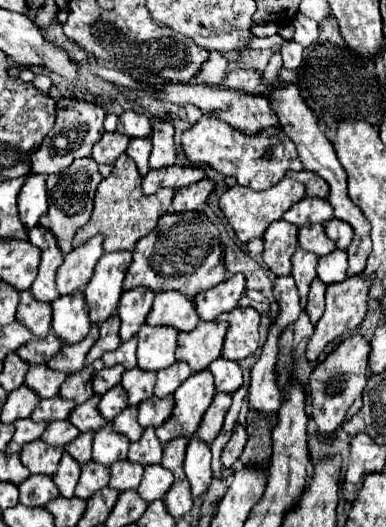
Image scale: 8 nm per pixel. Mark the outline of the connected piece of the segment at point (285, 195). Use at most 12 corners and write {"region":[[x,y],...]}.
{"region":[[284,177],[266,191],[236,185],[220,209],[236,237],[262,237],[272,221],[304,197],[304,185]]}

